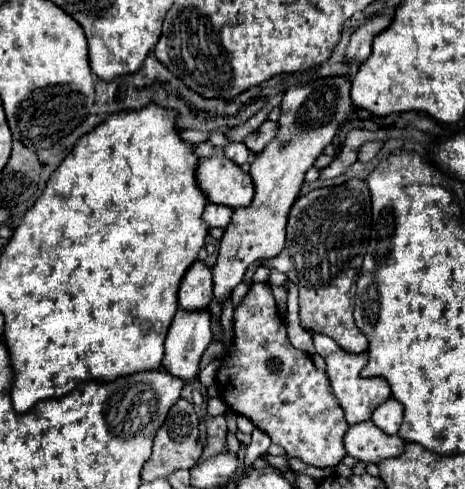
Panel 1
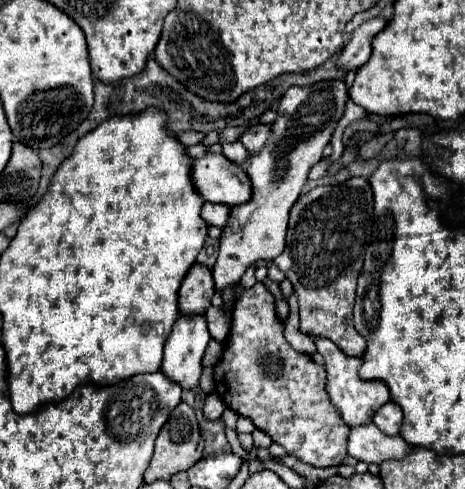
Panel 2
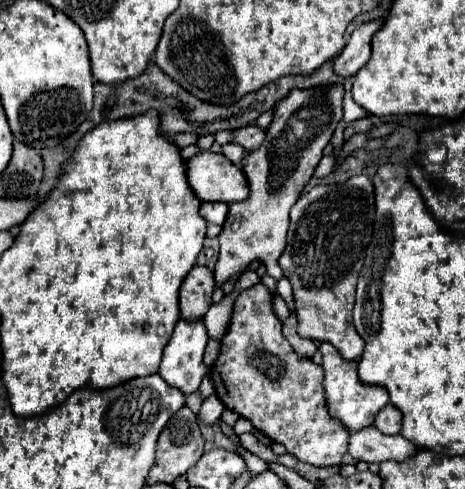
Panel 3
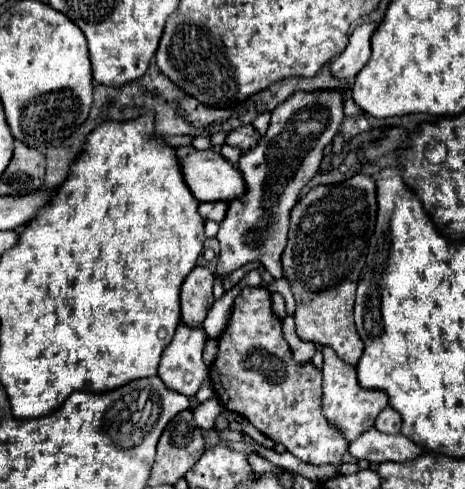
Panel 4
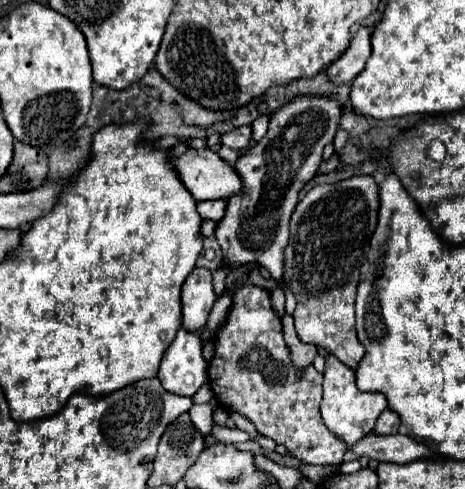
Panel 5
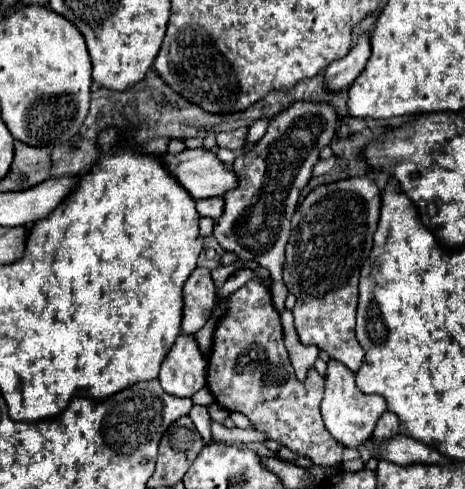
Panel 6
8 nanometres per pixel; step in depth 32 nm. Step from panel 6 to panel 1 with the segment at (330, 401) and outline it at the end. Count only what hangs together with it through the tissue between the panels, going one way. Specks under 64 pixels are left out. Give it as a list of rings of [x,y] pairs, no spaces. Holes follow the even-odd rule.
[[[312,334],[314,340],[314,350],[318,356],[324,356],[326,360],[326,368],[328,368],[328,380],[332,386],[334,396],[338,398],[340,406],[344,408],[346,414],[346,422],[348,424],[356,424],[362,420],[368,420],[372,416],[372,412],[390,398],[390,388],[388,382],[378,376],[378,378],[362,378],[360,370],[364,368],[364,362],[368,360],[368,352],[360,352],[360,354],[350,354],[344,348],[340,348],[330,336],[324,334]]]

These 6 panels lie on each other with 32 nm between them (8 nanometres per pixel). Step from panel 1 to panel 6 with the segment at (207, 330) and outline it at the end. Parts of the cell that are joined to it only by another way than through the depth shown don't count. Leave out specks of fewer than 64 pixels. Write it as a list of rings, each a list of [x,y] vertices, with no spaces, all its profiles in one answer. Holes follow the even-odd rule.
[[[180,332],[168,358],[164,358],[160,376],[162,388],[174,396],[190,398],[206,384],[206,360],[200,352],[196,336]]]

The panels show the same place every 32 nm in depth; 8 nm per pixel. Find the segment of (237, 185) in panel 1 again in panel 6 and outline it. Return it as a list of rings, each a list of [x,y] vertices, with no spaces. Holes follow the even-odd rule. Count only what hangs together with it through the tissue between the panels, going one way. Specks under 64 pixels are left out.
[[[206,148],[184,150],[178,156],[166,154],[162,160],[194,200],[216,196],[224,198],[226,192],[238,184],[232,168],[222,164],[218,156]]]

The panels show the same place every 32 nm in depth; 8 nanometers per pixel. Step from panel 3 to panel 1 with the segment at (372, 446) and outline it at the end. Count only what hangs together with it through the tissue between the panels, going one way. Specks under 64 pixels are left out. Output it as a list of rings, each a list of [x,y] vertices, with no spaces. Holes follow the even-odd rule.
[[[372,420],[348,426],[344,434],[344,448],[346,454],[360,460],[360,462],[380,462],[382,458],[398,456],[402,450],[404,440],[400,436],[388,436]]]

